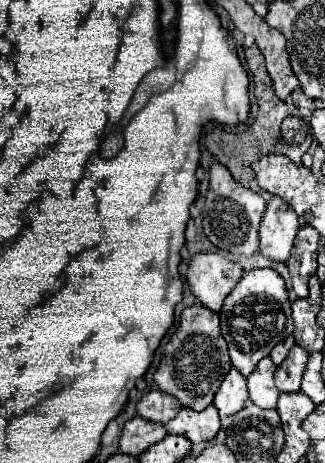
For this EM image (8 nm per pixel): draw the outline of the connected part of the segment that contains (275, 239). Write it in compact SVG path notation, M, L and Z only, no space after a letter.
M273 196L259 228L261 254L275 262L287 262L299 228L301 224L297 214L293 214L293 210L281 198Z

